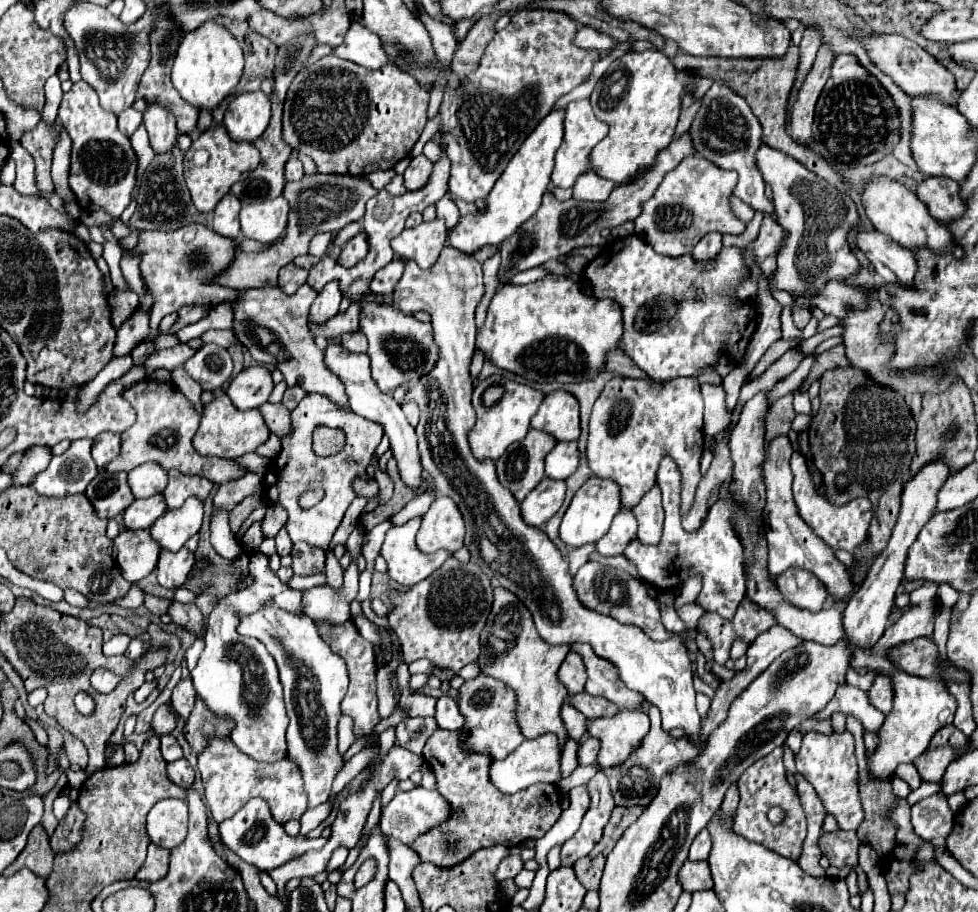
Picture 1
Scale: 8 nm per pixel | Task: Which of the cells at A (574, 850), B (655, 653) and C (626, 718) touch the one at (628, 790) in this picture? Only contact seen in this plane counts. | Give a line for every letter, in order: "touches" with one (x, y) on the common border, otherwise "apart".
A: touches (609, 787)
B: touches (660, 716)
C: touches (637, 746)

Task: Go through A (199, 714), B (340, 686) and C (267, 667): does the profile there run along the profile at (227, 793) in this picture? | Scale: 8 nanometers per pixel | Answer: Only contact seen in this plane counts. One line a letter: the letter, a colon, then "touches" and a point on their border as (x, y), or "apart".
A: touches (210, 737)
B: touches (301, 777)
C: touches (252, 757)

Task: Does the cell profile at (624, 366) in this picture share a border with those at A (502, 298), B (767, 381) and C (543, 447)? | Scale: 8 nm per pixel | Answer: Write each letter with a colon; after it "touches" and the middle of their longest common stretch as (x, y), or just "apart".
A: touches (604, 356)
B: apart
C: apart

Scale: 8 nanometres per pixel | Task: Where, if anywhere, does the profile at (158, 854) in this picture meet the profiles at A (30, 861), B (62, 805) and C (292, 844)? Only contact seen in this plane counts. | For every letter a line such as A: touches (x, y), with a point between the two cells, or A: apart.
A: apart
B: apart
C: apart

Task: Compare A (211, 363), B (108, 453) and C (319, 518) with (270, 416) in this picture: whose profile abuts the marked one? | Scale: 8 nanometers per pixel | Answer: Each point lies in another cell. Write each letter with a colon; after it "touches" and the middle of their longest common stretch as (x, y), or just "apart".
A: apart
B: apart
C: touches (288, 425)

